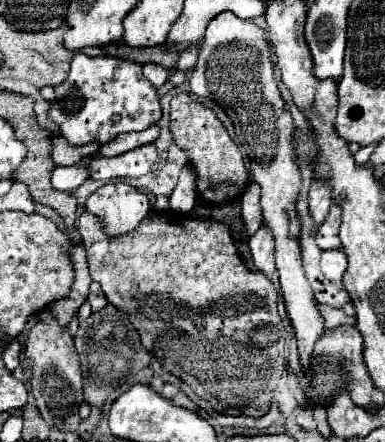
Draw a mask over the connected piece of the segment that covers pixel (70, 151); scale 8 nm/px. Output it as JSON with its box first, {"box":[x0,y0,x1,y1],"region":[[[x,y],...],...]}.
{"box":[53,135,99,165],"region":[[[57,135],[53,139],[53,159],[57,165],[71,165],[77,163],[83,155],[89,155],[89,147],[99,145],[97,141],[85,143],[85,145],[71,145],[63,135]]]}

